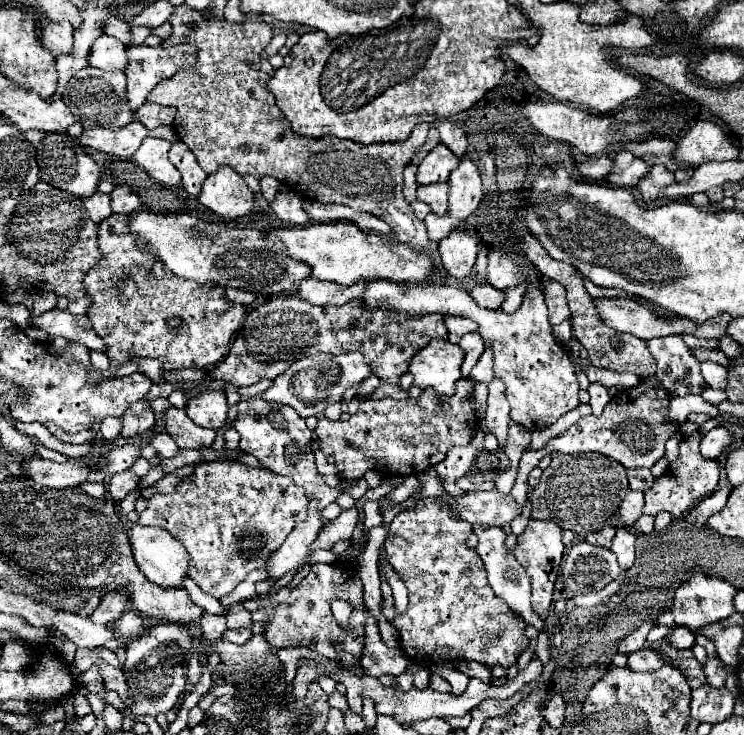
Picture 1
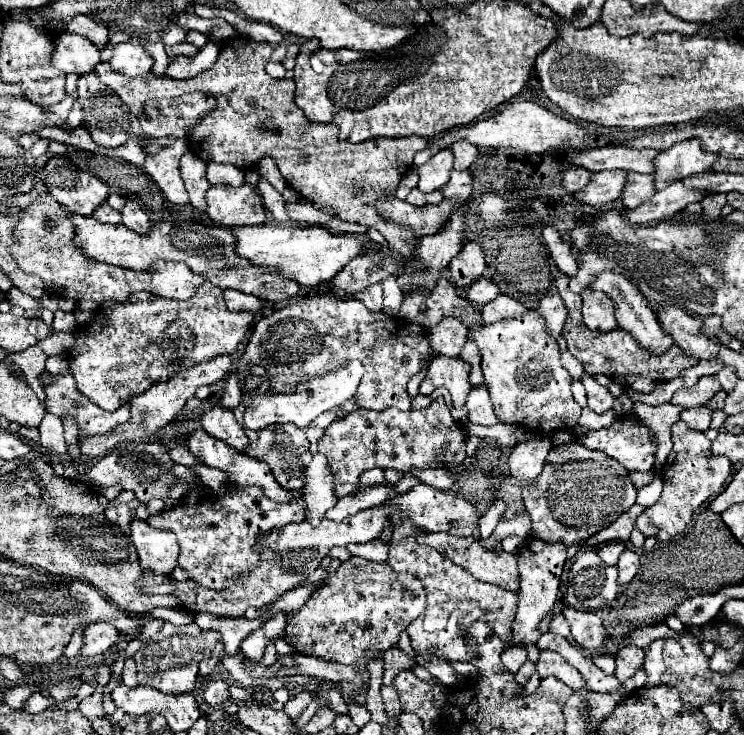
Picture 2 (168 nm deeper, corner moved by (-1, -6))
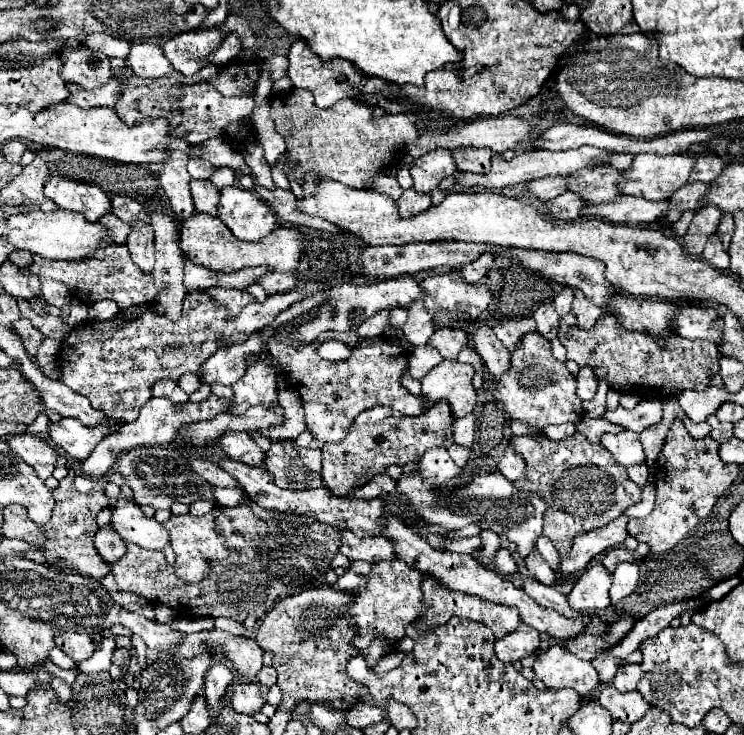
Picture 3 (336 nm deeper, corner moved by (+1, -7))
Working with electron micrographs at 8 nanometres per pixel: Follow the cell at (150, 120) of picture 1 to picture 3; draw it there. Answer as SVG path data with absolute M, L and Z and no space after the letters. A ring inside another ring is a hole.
M167 78L157 80L153 86L139 88L123 88L123 94L115 106L115 112L123 122L141 122L141 118L169 118L169 134L185 138L189 144L197 146L213 136L221 136L223 128L239 118L247 118L253 110L253 96L221 96L211 84L197 82L193 86L185 86L179 82L171 82Z

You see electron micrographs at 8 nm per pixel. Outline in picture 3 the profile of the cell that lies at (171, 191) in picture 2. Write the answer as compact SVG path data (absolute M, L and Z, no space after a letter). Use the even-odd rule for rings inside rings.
M173 150L165 162L161 162L159 184L165 190L171 208L177 216L189 218L195 208L189 192L189 172L187 172L187 156L181 150Z

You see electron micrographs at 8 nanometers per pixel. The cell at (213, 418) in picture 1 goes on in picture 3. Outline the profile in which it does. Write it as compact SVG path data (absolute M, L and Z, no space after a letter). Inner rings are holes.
M247 432L225 434L225 438L221 438L219 444L225 450L225 454L235 458L237 462L243 462L249 466L261 466L263 464L265 452L253 442L253 438Z

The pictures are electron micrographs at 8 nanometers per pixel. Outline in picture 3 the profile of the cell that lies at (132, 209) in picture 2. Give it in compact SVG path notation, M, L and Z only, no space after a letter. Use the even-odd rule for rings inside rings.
M135 222L131 228L131 234L127 238L127 248L131 252L133 262L143 270L151 272L153 270L153 230L145 222Z

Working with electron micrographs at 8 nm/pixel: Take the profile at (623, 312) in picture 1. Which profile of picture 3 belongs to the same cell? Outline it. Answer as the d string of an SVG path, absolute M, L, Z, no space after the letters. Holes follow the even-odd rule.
M575 290L575 300L571 304L571 312L577 316L577 324L585 330L589 330L605 314L605 310L595 306L593 300L585 298L585 294L581 294L579 290Z

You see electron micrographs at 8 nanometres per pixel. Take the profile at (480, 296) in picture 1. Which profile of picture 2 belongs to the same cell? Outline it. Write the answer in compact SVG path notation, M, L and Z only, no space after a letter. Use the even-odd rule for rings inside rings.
M499 295L495 301L483 305L483 321L485 323L497 323L497 321L503 321L503 319L515 319L515 317L521 317L527 313L527 307L521 305L519 301L507 297L507 295Z

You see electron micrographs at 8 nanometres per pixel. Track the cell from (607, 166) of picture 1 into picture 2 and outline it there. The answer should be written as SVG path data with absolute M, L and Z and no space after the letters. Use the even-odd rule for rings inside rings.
M571 167L571 169L567 169L563 173L561 185L565 187L567 193L575 193L575 191L583 189L589 183L589 179L591 179L591 173L587 173L587 169L575 169L575 167Z

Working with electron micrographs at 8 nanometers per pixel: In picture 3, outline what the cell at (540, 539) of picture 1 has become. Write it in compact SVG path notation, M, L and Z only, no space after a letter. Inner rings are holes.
M521 622L521 626L513 630L513 634L505 634L503 638L495 640L495 654L503 662L517 662L523 656L533 654L537 646L539 646L539 632Z

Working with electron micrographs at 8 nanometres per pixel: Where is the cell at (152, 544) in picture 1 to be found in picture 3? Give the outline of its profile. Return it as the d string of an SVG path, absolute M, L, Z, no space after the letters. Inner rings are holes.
M129 498L113 502L111 524L125 542L133 542L145 550L163 550L169 546L167 530L155 518L147 518Z

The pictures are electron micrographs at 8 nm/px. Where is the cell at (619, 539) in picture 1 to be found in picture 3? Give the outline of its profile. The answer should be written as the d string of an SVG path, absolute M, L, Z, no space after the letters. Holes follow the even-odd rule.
M619 562L613 572L611 602L617 604L625 596L629 596L637 584L639 584L639 566L635 562Z

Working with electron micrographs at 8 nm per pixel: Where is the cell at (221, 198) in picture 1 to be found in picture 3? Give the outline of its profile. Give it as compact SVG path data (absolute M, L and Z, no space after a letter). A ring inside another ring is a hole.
M239 186L221 188L217 216L239 240L249 242L263 240L277 226L269 206L259 200L255 192Z

